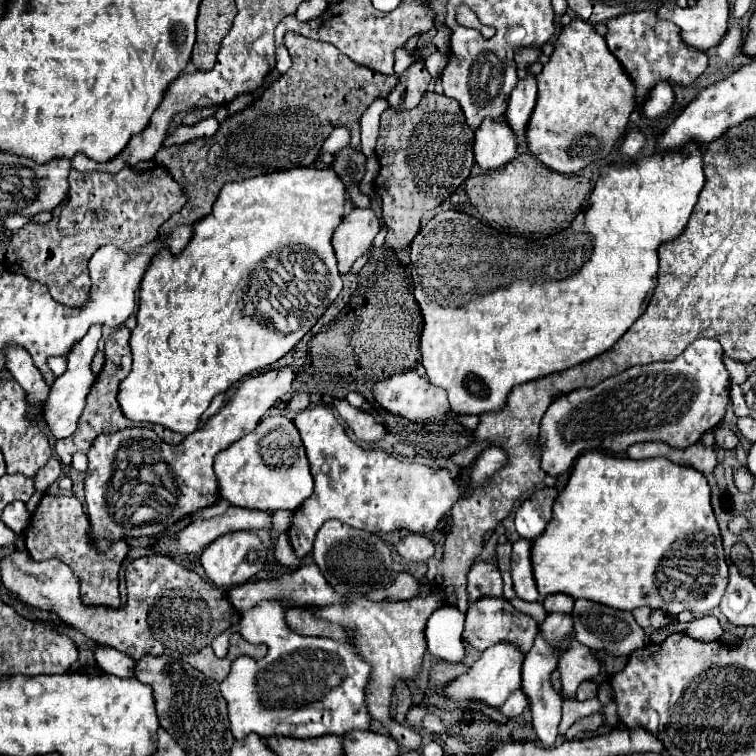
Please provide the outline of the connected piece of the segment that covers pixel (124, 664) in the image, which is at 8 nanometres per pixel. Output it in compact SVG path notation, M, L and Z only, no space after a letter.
M98 645L94 649L94 659L104 673L112 673L112 675L122 677L122 679L134 677L136 661L132 661L128 657L128 653L120 653L118 649L112 649L108 645Z

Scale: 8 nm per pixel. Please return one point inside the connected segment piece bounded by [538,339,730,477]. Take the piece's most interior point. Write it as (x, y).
(677, 402)

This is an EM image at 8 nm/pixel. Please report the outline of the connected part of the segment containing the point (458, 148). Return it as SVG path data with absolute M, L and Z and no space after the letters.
M426 93L420 105L410 111L386 109L380 115L380 135L376 143L380 171L374 189L382 197L388 247L408 247L420 229L422 215L446 201L468 179L474 165L472 145L474 131L466 125L460 105L436 93Z

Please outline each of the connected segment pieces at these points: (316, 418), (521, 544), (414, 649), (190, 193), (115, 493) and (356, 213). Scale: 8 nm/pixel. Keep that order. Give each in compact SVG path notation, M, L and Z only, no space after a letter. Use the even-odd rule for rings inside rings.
M316 405L316 407L308 407L306 411L300 411L296 415L294 423L302 435L306 455L310 461L310 471L312 471L312 477L316 483L312 497L308 497L304 501L304 505L300 505L300 509L294 511L292 525L288 529L290 545L298 557L306 557L312 553L314 537L328 519L338 519L354 529L362 529L368 533L388 533L388 531L396 531L396 529L406 529L410 533L422 535L422 533L432 533L460 497L458 483L444 469L432 471L430 467L416 463L414 459L398 459L384 451L360 449L348 437L346 429L340 425L340 421L332 413L332 409L328 409L324 405ZM328 463L336 463L338 469L332 469Z
M518 539L512 545L512 583L514 583L514 591L520 599L524 601L538 601L538 589L536 589L536 581L532 575L532 565L530 565L530 541L526 539Z
M432 591L428 597L414 597L414 599L396 601L396 603L390 603L390 601L374 603L374 601L368 601L364 595L346 595L346 599L350 601L348 605L320 607L320 609L314 609L314 615L318 619L328 619L332 623L340 623L342 627L346 627L350 641L354 641L354 645L358 647L358 653L372 665L374 671L372 671L372 679L368 683L368 695L366 695L368 711L372 713L372 717L384 723L390 735L400 743L402 751L420 749L422 745L420 735L412 727L404 727L390 717L390 697L398 681L408 681L420 671L422 657L426 651L424 625L430 613L440 607L442 603L440 593Z
M286 33L284 43L294 55L294 63L288 73L281 75L262 93L262 105L252 103L244 111L228 117L212 137L194 139L180 147L162 147L156 153L154 163L176 177L188 197L186 205L160 227L160 233L166 233L176 225L192 225L204 219L228 181L312 165L320 145L336 127L350 129L350 147L358 149L362 113L376 99L386 99L398 83L396 75L382 75L352 63L350 57L330 43L310 41L296 33Z
M290 367L246 377L230 401L208 419L206 425L188 435L182 445L164 443L148 427L132 427L96 437L88 451L88 471L84 481L86 511L96 547L106 549L124 537L158 535L180 519L214 505L220 499L218 479L212 469L214 457L246 433L254 431L262 415L290 391L292 381L294 371ZM140 507L150 507L152 513L148 521L136 523L132 521L132 515Z
M356 207L348 215L344 215L344 221L338 225L332 237L332 247L342 275L348 273L354 261L372 247L372 241L378 231L380 231L380 221L372 213L372 209Z

